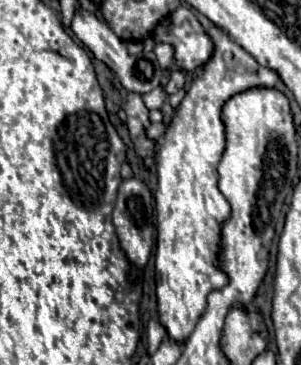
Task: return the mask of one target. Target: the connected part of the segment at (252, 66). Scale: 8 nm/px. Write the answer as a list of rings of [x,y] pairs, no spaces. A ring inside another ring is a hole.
[[[213,27],[209,37],[215,43],[215,53],[211,61],[197,71],[197,77],[175,111],[165,141],[155,157],[159,177],[155,193],[157,309],[167,337],[181,343],[189,339],[203,315],[207,295],[229,283],[229,275],[217,267],[217,253],[221,253],[221,225],[229,219],[229,203],[217,189],[217,163],[225,149],[221,107],[235,93],[249,87],[275,87],[279,81],[279,75],[273,69],[257,65],[257,61],[219,27]]]

